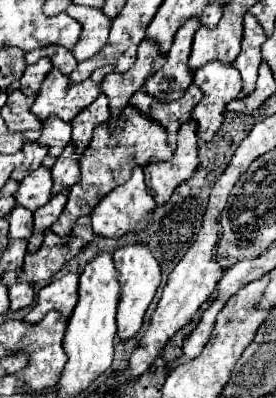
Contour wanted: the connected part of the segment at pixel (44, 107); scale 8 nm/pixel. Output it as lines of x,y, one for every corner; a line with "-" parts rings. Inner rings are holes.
103,66
95,70
87,80
73,82
69,76
53,68
45,78
43,88
39,90
31,112
35,112
41,120
57,114
61,120
69,122
79,110
89,106
101,94
101,82
113,70
115,66

